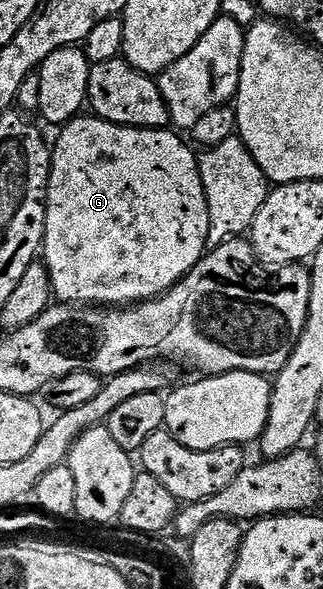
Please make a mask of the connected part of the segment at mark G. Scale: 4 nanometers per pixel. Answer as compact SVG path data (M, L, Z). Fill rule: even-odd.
M80 114L76 116L75 119L68 120L66 124L58 129L58 132L59 137L57 137L56 140L53 140L53 147L51 148L51 173L49 174L49 182L47 183L47 217L45 218L45 234L43 235L43 247L41 249L41 260L42 263L46 264L47 269L49 270L51 291L54 299L65 304L130 306L145 300L151 300L154 296L162 296L164 292L168 292L168 290L170 290L181 278L185 278L185 274L189 274L189 270L193 270L193 266L197 266L197 262L208 251L207 235L209 234L209 206L205 202L205 186L201 182L199 156L197 155L196 149L192 147L186 139L183 141L181 137L174 136L174 134L179 134L176 134L174 131L168 130L167 128L130 128L129 126L117 126L113 122L105 122L100 116L94 114Z

